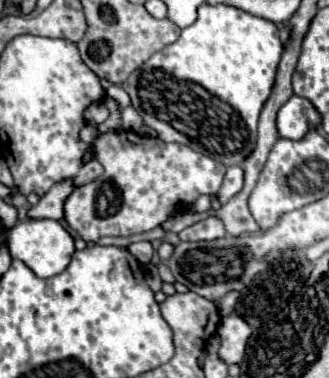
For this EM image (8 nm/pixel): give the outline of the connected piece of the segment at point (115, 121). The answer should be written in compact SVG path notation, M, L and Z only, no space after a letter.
M105 98L105 102L107 102L107 106L109 106L109 118L103 122L103 124L99 124L97 128L99 128L99 132L101 134L117 131L122 128L122 120L121 120L121 110L119 110L119 106L117 106L117 100L115 98Z

